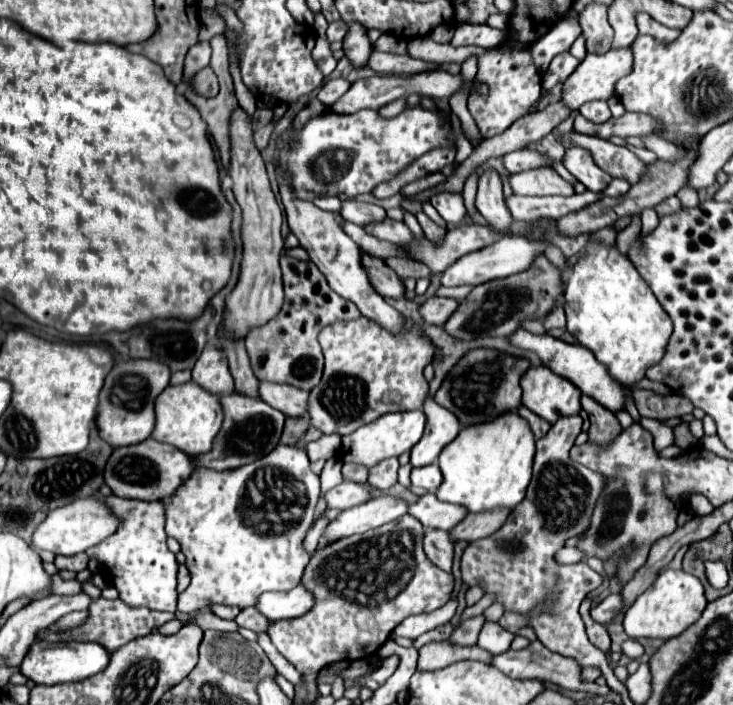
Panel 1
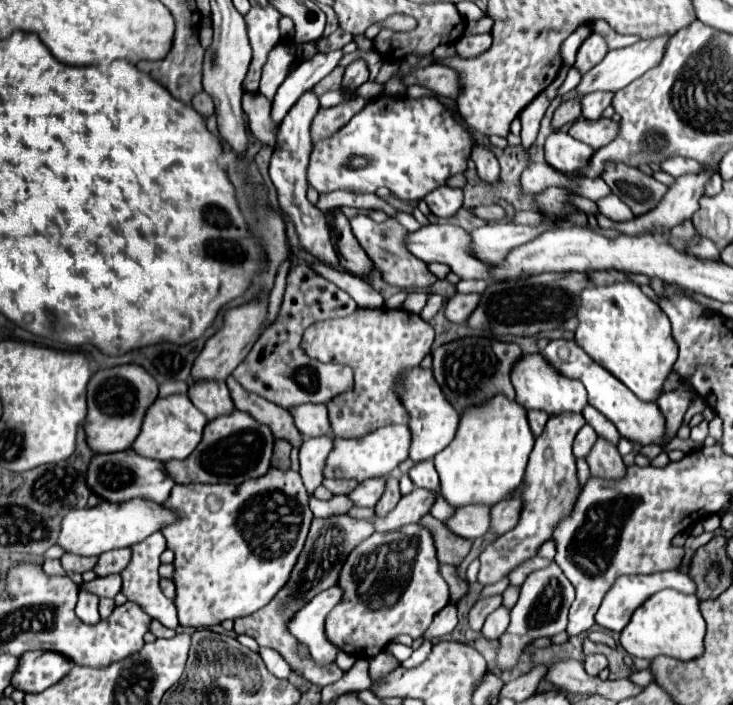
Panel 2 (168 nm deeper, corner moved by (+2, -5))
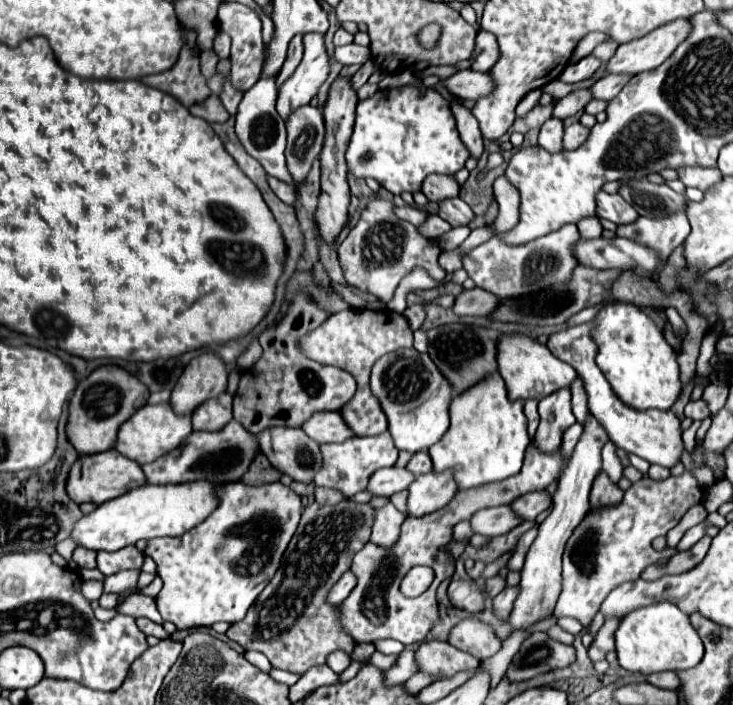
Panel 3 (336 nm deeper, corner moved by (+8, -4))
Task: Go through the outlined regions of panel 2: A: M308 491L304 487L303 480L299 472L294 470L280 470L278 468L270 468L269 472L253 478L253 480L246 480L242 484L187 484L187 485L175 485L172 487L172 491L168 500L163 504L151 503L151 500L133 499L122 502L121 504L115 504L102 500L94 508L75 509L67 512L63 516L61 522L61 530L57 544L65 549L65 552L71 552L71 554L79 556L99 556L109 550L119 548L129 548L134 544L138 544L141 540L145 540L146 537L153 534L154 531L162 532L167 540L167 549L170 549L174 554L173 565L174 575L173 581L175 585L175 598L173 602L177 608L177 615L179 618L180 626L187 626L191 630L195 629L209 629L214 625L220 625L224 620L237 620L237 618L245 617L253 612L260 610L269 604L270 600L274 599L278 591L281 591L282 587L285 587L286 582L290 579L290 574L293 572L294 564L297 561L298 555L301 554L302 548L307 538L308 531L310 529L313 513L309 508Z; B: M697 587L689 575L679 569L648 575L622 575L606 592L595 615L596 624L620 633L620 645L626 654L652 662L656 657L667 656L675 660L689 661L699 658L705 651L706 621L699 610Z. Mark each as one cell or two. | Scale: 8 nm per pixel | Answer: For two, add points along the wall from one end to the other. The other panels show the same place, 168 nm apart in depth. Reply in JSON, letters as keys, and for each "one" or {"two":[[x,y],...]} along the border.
{"A":{"two":[[162,504],[176,515],[176,519],[161,531]]},"B":{"two":[[696,595],[672,588],[662,588],[648,596],[634,610],[629,621],[619,632]]}}

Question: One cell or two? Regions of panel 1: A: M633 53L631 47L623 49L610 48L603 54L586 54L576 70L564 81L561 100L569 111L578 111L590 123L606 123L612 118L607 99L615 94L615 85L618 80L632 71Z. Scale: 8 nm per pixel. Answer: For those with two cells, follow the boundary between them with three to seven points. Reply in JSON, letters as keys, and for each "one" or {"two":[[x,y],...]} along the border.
{"A":{"two":[[606,100],[590,100],[585,102],[578,110]]}}

